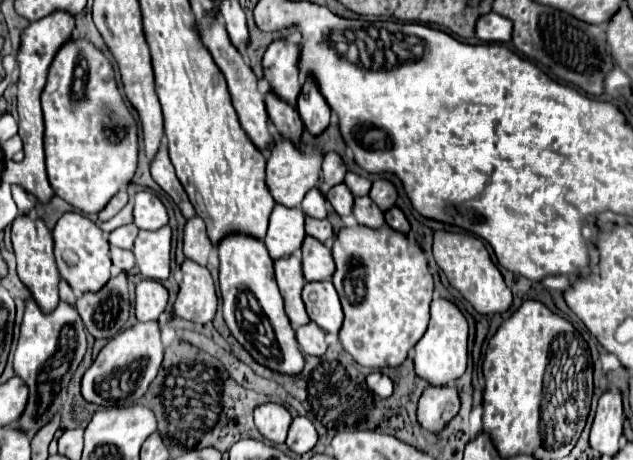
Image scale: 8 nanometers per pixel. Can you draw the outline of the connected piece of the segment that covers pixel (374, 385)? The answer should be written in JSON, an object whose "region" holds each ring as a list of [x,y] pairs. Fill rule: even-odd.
{"region":[[[380,372],[368,374],[366,384],[378,398],[390,398],[392,396],[392,380]]]}

